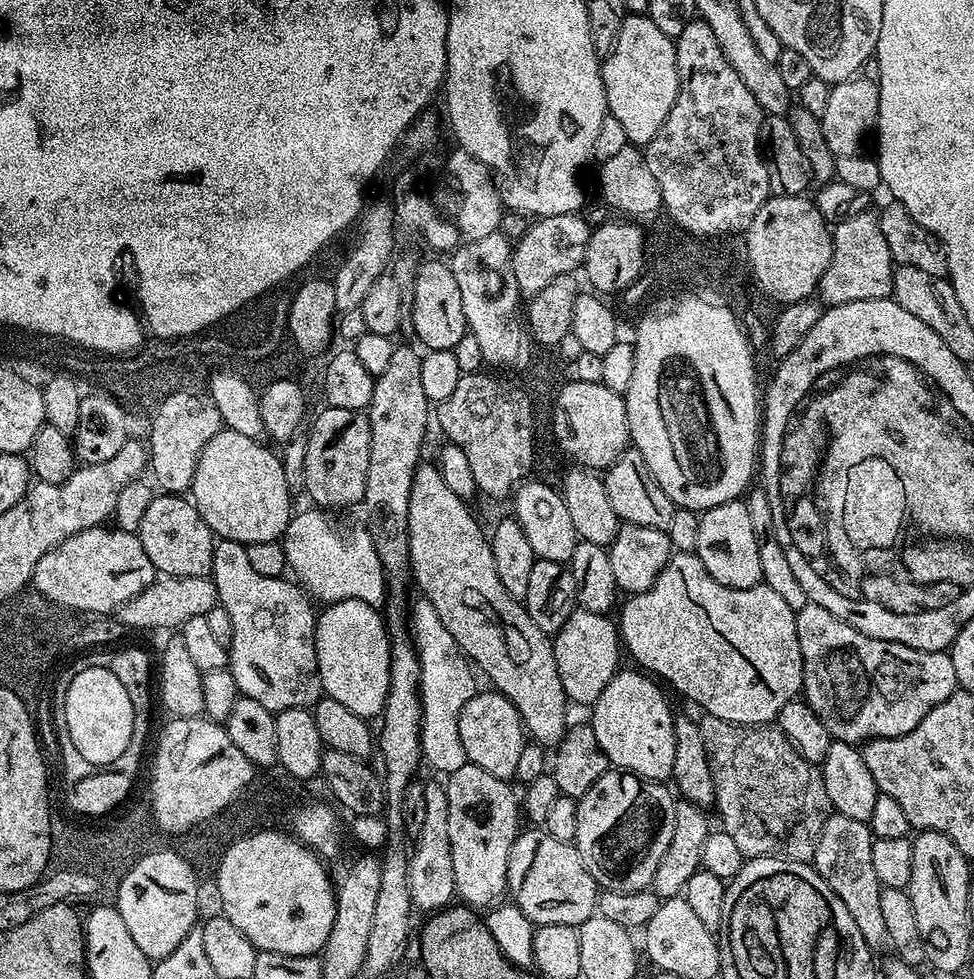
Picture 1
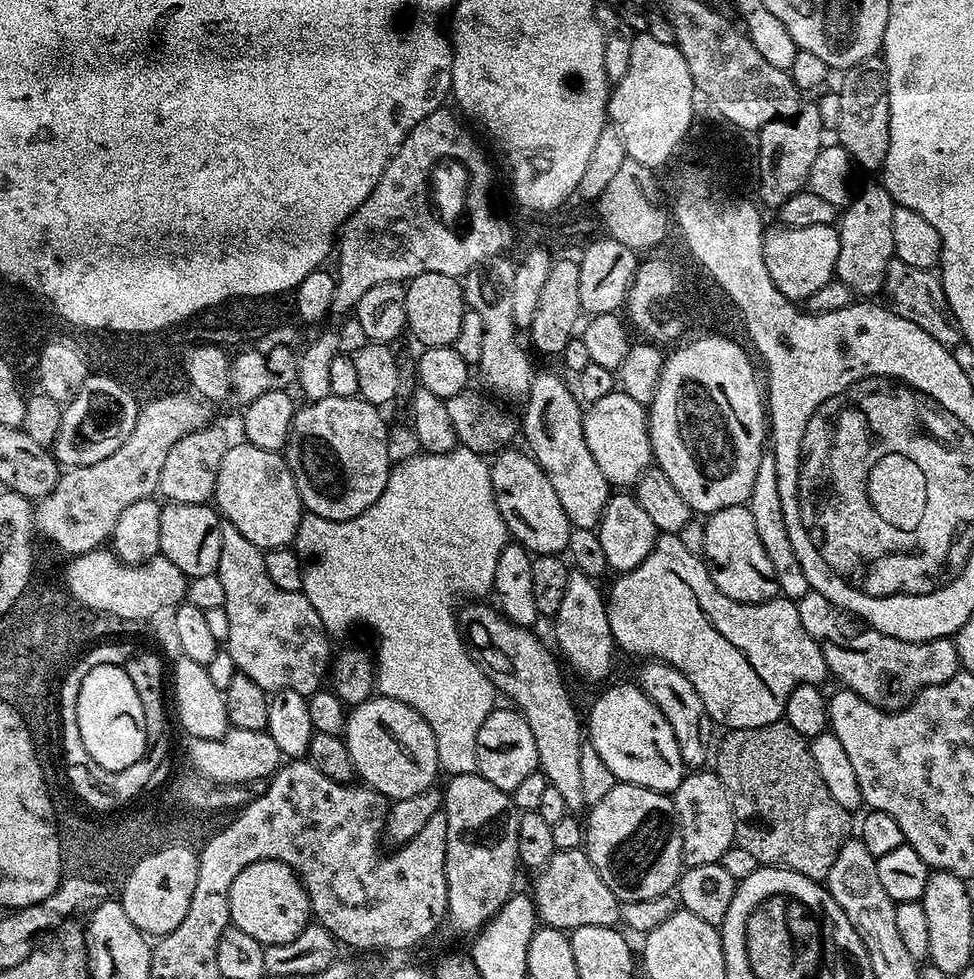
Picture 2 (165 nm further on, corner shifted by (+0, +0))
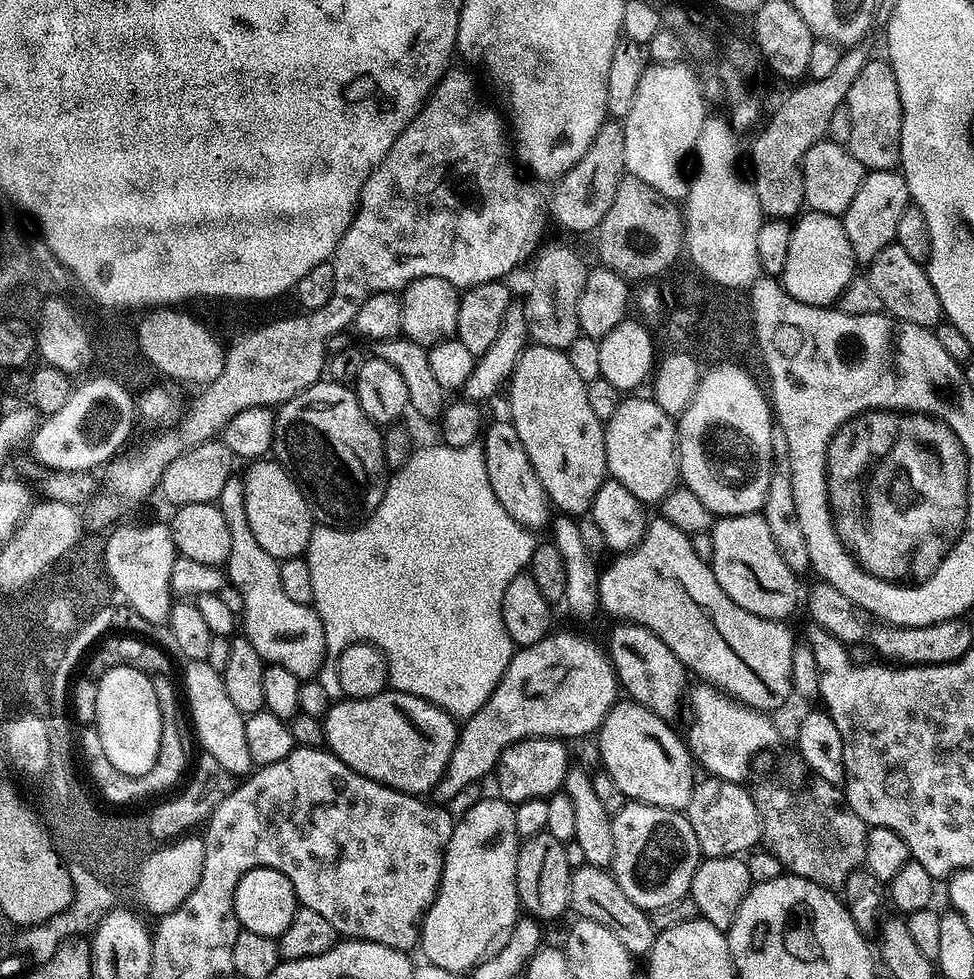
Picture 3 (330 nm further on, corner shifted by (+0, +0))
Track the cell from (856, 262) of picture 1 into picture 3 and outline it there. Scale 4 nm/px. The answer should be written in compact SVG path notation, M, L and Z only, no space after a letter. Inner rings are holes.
M878 170L865 175L862 186L858 186L858 194L854 194L854 199L842 217L846 238L850 238L850 246L861 265L871 264L872 259L885 246L895 241L898 234L898 220L909 204L910 197L903 172Z

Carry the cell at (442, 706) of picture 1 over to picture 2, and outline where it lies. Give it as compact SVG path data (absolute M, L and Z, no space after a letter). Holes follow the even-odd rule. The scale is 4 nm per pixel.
M457 446L453 452L430 454L421 451L419 455L412 456L409 460L402 461L401 464L399 461L393 467L392 471L388 473L386 490L382 490L378 502L374 502L374 506L370 506L370 510L362 510L362 514L358 514L358 518L327 520L311 514L301 515L294 547L296 553L300 555L300 561L304 563L302 591L310 602L310 606L314 606L314 610L318 610L318 618L322 618L324 629L336 637L342 635L351 624L369 624L372 627L373 634L380 639L376 644L376 656L374 652L374 684L379 695L389 696L398 702L406 702L411 708L418 710L418 714L422 714L422 718L426 718L430 730L434 730L434 742L438 744L440 772L448 776L457 776L476 771L476 763L478 762L476 735L479 728L482 727L482 722L486 722L486 718L498 704L496 687L492 685L488 673L474 659L473 653L466 647L466 641L460 634L458 605L465 598L484 598L491 593L494 569L498 567L498 554L502 554L502 550L509 544L510 533L502 514L498 514L498 506L494 502L490 464L481 453L471 452L466 447Z

